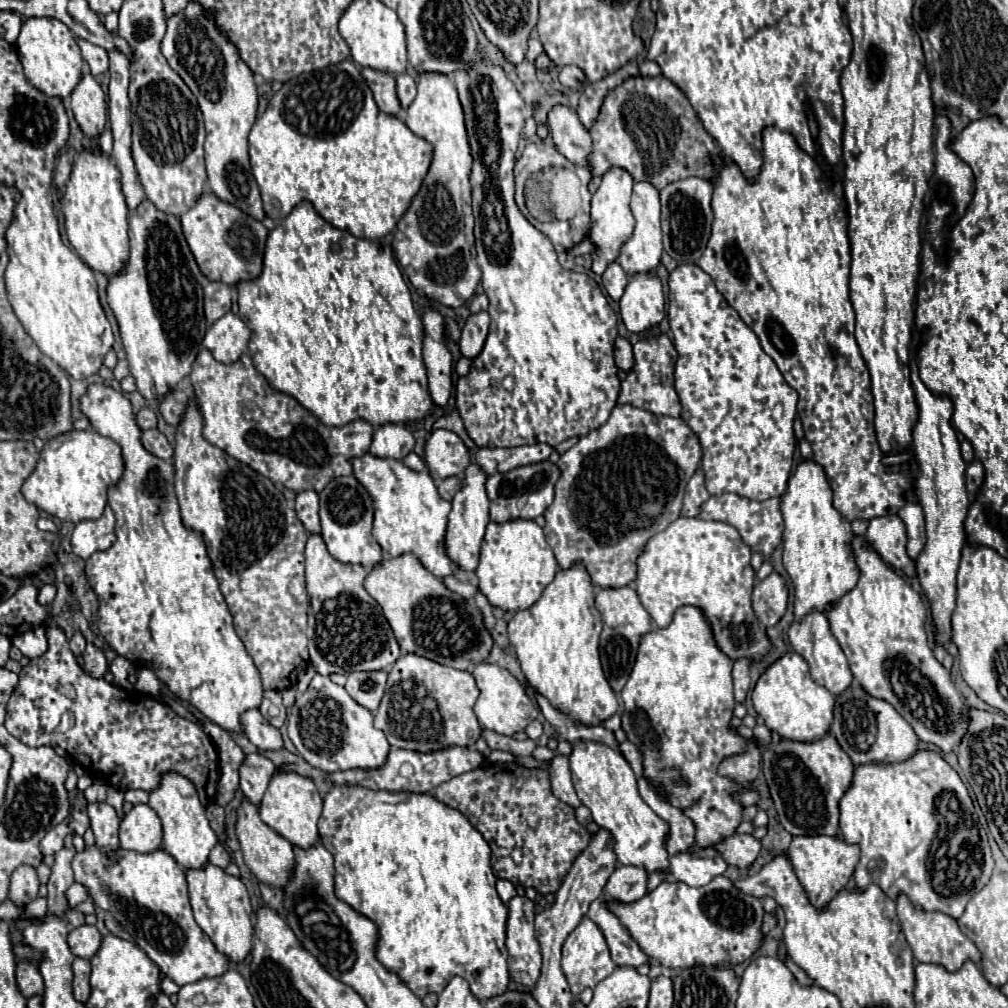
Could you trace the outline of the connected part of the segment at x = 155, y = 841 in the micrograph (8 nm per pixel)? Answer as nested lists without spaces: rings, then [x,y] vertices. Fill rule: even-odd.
[[[135,805],[121,821],[119,841],[123,849],[137,853],[153,853],[161,849],[163,831],[157,813],[149,805]]]

